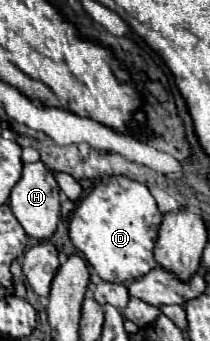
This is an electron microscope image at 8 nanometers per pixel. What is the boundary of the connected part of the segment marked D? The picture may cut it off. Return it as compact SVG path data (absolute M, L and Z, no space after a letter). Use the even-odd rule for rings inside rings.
M105 177L71 213L69 239L103 281L125 283L139 279L157 267L153 247L161 217L145 183L129 177Z

